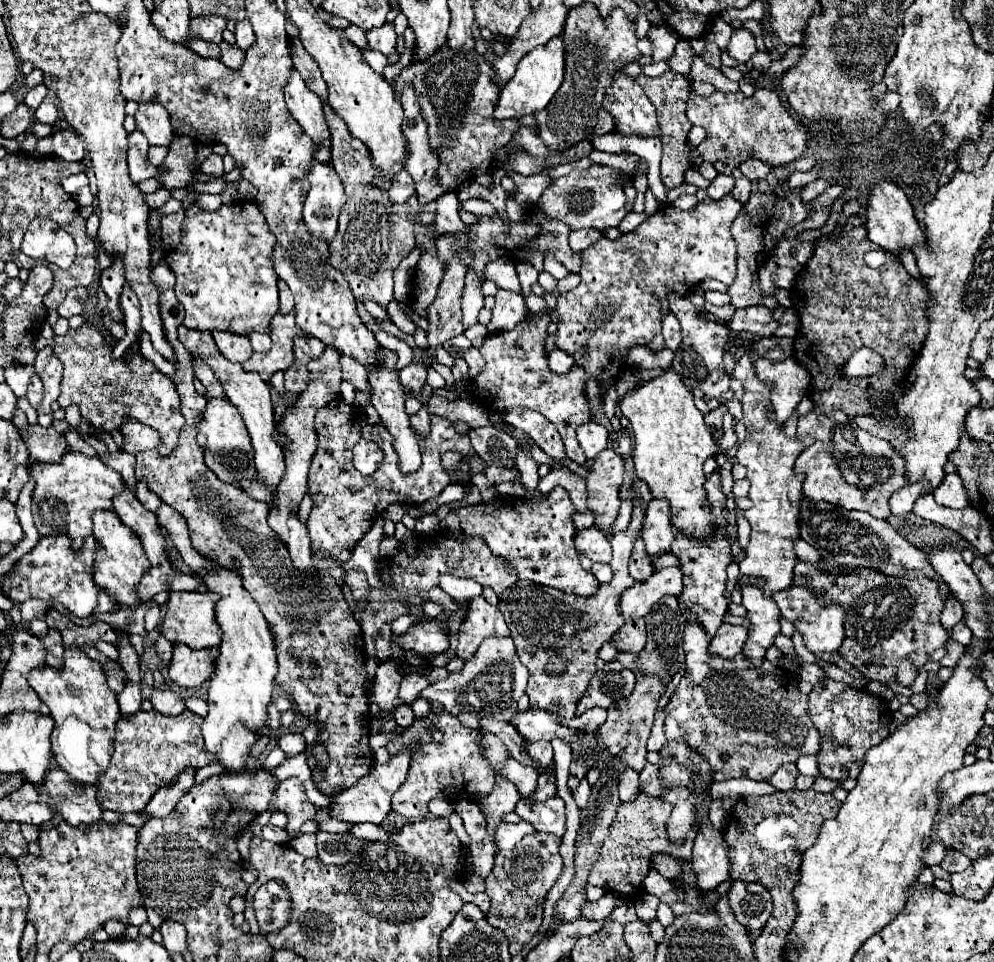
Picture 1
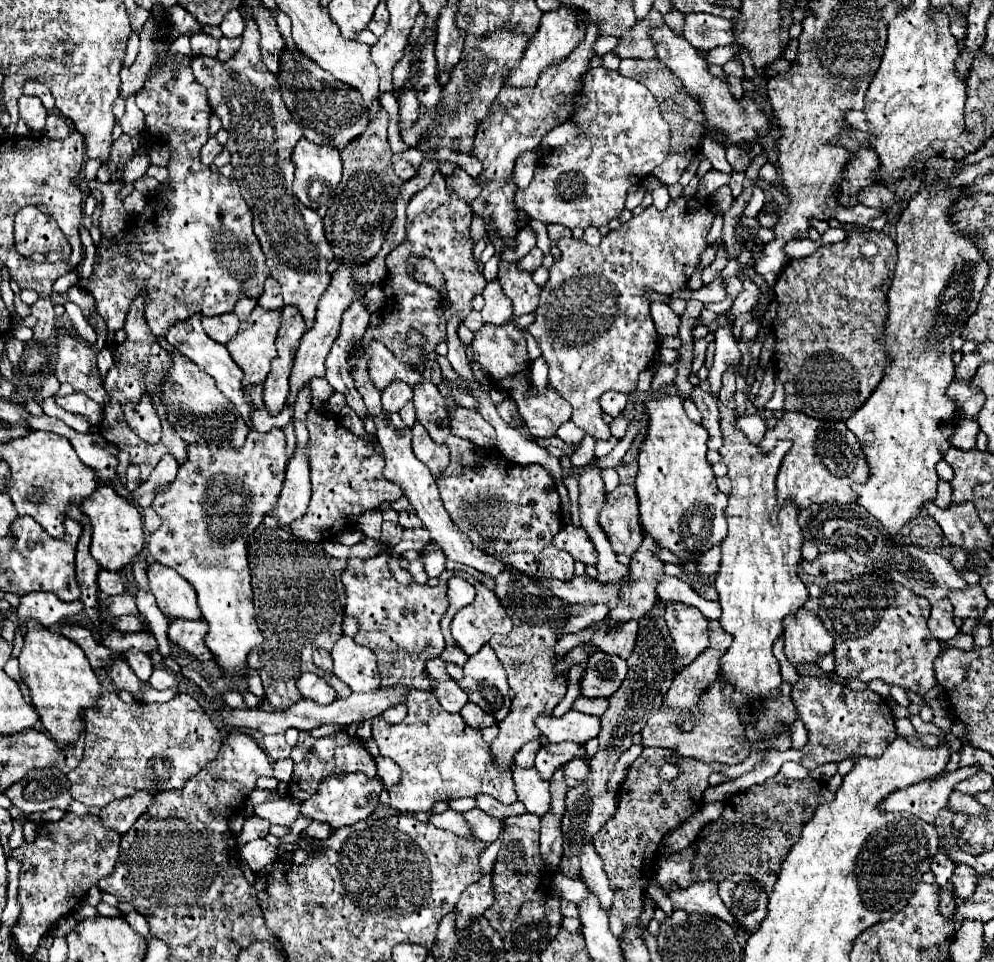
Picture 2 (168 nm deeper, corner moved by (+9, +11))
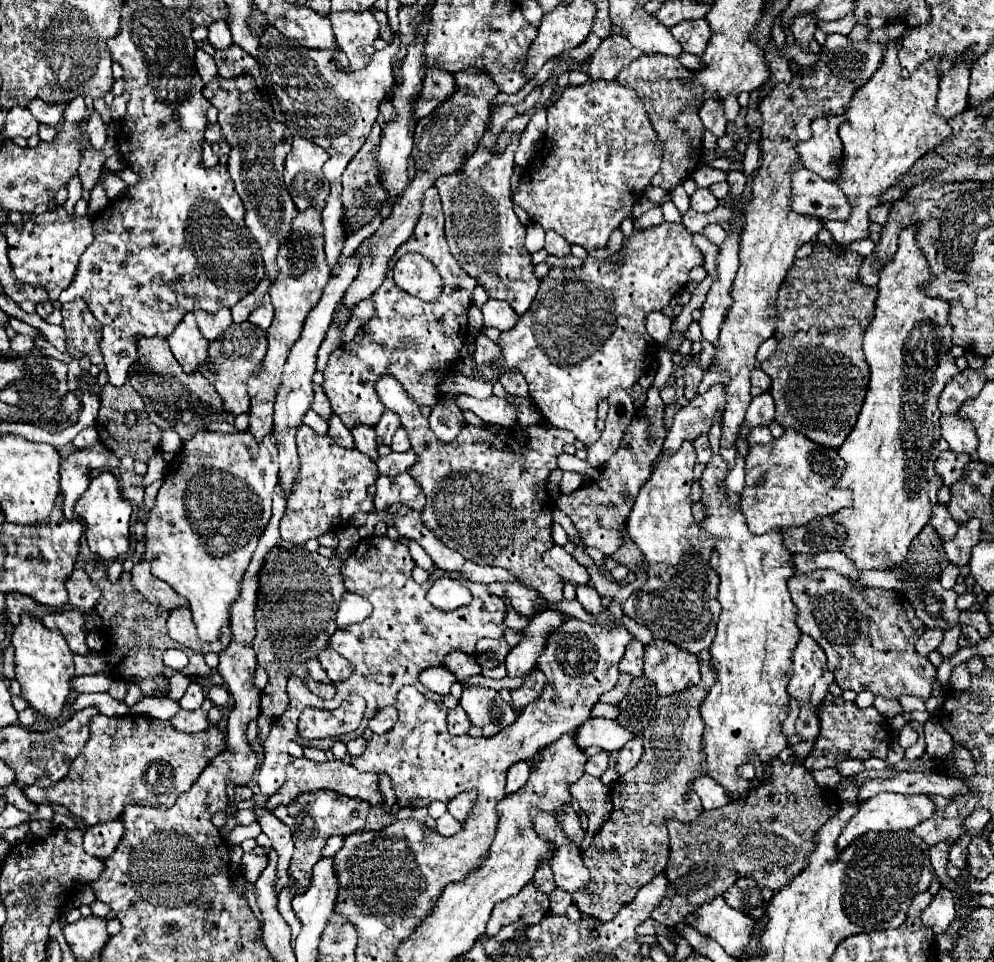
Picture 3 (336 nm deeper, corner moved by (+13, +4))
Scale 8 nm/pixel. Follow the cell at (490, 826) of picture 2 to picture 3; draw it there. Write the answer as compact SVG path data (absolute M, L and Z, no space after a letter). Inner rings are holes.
M445 813L437 819L437 827L435 827L441 835L455 835L457 831L461 831L461 823L455 821L455 817L451 813Z

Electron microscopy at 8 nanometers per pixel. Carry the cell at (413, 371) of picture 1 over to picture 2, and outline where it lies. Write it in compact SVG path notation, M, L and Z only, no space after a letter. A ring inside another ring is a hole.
M391 382L391 386L383 390L381 398L383 398L383 410L399 412L413 398L413 390L403 382Z

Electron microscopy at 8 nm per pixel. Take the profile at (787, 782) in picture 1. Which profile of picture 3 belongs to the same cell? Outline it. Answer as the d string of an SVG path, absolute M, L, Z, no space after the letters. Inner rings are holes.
M711 651L699 653L701 683L685 691L659 697L655 715L651 717L645 737L645 753L639 763L615 781L611 787L613 811L603 827L595 833L593 843L583 853L585 867L591 873L587 893L577 897L585 913L599 921L611 921L623 905L633 901L637 891L647 885L657 873L665 871L669 857L669 835L665 819L677 819L683 823L695 821L701 815L701 799L693 791L693 781L701 777L705 767L703 751L703 717L701 701L707 689L715 683L717 671L713 671Z

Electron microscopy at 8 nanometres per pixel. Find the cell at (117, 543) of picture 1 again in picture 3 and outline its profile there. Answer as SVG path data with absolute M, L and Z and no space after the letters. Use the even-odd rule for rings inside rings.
M103 471L95 479L91 479L87 491L75 503L75 515L81 517L87 527L85 537L87 537L87 545L93 551L95 559L109 565L111 561L123 559L129 553L131 549L131 539L129 539L131 511L133 511L131 503L121 497L119 481L111 471Z

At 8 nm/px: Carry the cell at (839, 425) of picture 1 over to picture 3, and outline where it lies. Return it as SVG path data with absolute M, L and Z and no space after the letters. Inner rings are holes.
M787 429L779 439L767 445L751 445L745 465L745 489L741 491L741 509L747 517L747 525L755 535L763 535L769 529L787 531L791 525L807 525L811 519L819 519L829 513L837 513L851 501L847 489L837 489L837 483L845 471L845 461L839 457L837 449L823 447L795 429Z

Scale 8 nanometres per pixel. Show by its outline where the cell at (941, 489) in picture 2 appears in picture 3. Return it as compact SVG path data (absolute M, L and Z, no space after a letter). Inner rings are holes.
M935 503L935 505L933 505L931 521L929 521L929 523L937 529L937 533L939 533L941 539L951 539L951 537L957 533L957 529L959 529L959 525L957 525L957 523L953 521L953 517L949 515L947 507L941 505L941 503Z

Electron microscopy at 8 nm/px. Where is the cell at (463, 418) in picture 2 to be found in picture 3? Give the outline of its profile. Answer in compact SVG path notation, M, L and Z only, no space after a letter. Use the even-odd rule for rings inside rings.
M439 399L439 403L431 411L429 425L439 441L449 443L459 435L459 431L467 423L463 419L463 411L457 409L457 405L451 399Z

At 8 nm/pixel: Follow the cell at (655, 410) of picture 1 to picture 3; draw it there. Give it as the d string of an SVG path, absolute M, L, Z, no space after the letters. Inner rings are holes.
M683 441L681 451L661 453L653 461L651 477L641 487L627 519L627 533L643 551L649 565L647 583L643 591L633 593L623 603L623 611L639 625L645 625L653 637L673 641L675 645L681 645L681 649L697 655L699 651L709 649L713 641L721 605L717 603L719 577L707 563L717 541L703 531L691 511L695 461L693 441Z

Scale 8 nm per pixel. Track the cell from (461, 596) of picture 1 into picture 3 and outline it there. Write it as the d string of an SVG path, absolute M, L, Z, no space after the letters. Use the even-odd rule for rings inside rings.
M411 541L411 545L409 545L409 551L411 551L411 555L413 555L413 559L415 559L415 565L417 567L421 567L421 569L425 569L429 575L437 569L437 565L435 565L435 561L429 557L429 553L419 545L419 543L415 543L415 541Z

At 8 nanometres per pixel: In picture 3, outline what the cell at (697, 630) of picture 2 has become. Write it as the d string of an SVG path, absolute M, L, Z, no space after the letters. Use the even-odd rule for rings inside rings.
M655 639L645 645L645 675L655 681L659 695L671 695L697 685L701 679L701 663L695 653L689 653L669 641Z

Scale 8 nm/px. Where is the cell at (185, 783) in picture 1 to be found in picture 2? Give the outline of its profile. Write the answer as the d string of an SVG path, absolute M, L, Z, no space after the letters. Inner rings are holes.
M141 790L129 798L111 802L109 806L101 808L99 818L105 824L105 828L115 830L117 834L123 836L135 824L135 820L145 812L145 808L151 802L153 802L153 794L147 790Z

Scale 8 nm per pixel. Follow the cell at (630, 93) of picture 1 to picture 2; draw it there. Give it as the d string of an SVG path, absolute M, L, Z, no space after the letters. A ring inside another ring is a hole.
M591 68L585 72L585 78L581 78L581 98L577 100L577 106L571 110L569 118L575 126L579 126L581 134L563 146L557 146L541 156L541 164L535 168L535 176L531 182L531 188L517 190L515 204L521 208L529 218L551 224L563 224L567 228L587 228L595 226L601 228L609 224L613 218L619 218L619 214L625 208L625 198L629 188L637 186L647 178L655 166L659 166L667 154L669 154L669 126L663 120L657 100L653 94L633 78L625 78L615 70L605 68Z

